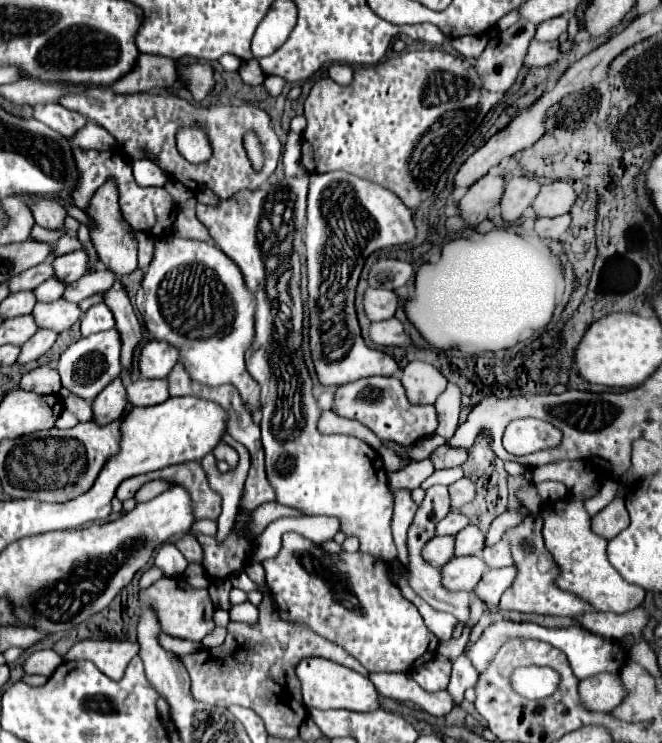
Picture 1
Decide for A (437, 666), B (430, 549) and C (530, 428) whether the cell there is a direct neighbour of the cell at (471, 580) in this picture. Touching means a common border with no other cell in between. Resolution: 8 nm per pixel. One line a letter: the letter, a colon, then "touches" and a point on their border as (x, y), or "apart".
A: apart
B: touches (447, 563)
C: apart

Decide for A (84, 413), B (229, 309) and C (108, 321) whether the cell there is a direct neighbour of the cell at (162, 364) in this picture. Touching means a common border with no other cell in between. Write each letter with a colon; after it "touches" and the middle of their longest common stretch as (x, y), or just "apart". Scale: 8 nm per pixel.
A: apart
B: touches (172, 345)
C: apart

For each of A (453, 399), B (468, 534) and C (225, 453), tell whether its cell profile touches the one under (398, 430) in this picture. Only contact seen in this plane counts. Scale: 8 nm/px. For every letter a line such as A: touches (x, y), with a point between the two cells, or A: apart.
A: touches (436, 417)
B: apart
C: apart

